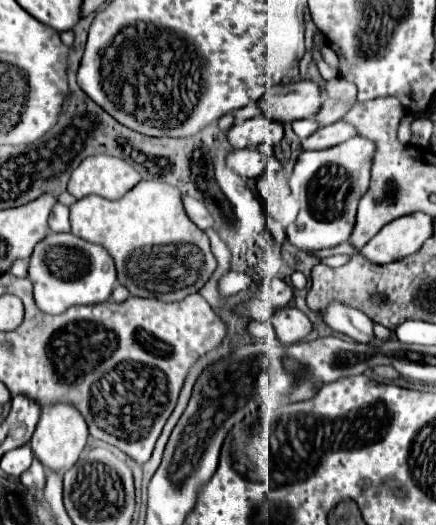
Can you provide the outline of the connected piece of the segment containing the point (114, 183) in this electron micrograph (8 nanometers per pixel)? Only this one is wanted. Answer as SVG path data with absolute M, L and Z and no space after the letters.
M97 154L79 164L79 168L73 172L69 180L67 190L75 198L97 194L107 200L119 200L137 182L141 182L141 176L139 172L135 172L131 164L115 156Z

